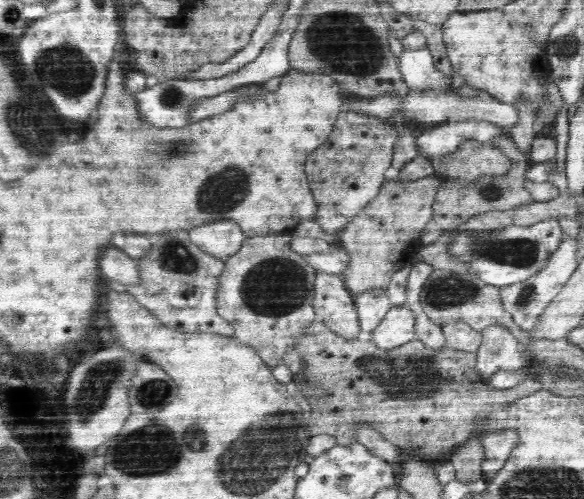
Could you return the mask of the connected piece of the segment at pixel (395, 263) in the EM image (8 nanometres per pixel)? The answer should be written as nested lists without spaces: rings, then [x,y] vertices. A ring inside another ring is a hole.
[[[435,175],[410,182],[386,180],[378,194],[339,231],[339,242],[350,258],[343,277],[354,298],[361,297],[371,289],[387,290],[396,271],[413,263],[418,250],[423,247],[420,239],[425,226],[431,221],[432,205],[441,182],[441,178]]]

